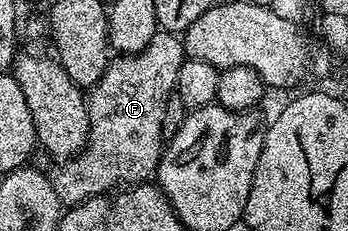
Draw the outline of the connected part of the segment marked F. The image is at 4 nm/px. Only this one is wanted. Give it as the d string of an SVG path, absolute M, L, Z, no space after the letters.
M160 31L148 43L144 51L133 55L118 55L106 66L104 75L88 90L86 110L90 118L90 134L86 146L69 161L63 161L52 173L54 190L59 202L67 206L86 201L89 197L109 195L123 187L140 185L149 182L158 172L158 160L162 158L164 138L162 120L171 93L174 92L176 75L184 60L184 45L175 34Z

